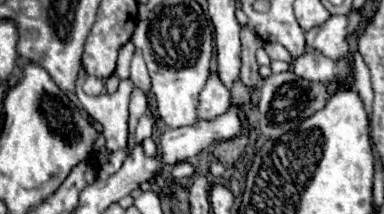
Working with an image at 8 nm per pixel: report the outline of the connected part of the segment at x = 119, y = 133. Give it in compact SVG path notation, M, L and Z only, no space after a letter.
M81 67L76 80L77 106L104 126L102 134L106 138L106 148L110 152L116 152L128 142L128 100L132 92L132 82L122 80L117 92L110 96L105 93L98 98L84 93L82 84L86 76Z

